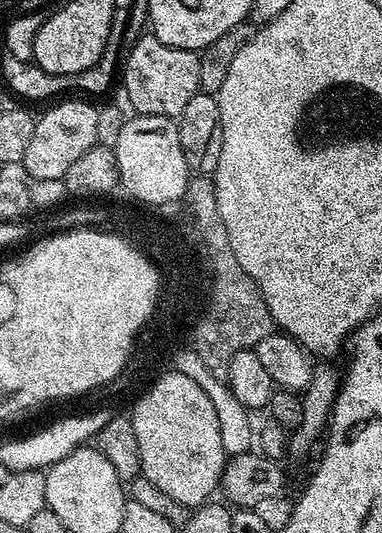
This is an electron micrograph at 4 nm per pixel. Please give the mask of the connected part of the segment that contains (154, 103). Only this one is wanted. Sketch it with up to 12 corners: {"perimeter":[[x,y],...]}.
{"perimeter":[[142,34],[123,60],[139,116],[180,117],[198,53]]}

